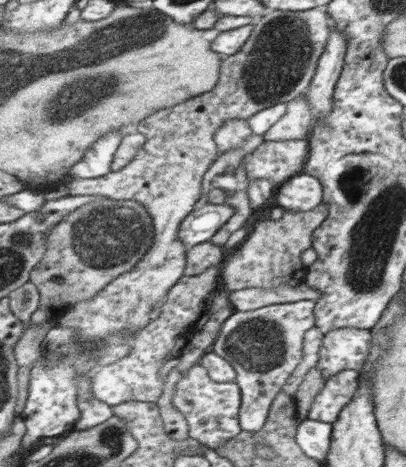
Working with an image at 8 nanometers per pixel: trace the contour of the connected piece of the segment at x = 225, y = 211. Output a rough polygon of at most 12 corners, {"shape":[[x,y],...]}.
{"shape":[[206,204],[178,228],[186,248],[204,244],[232,216],[230,206]]}

